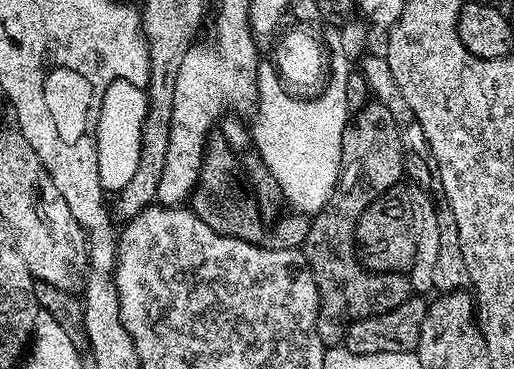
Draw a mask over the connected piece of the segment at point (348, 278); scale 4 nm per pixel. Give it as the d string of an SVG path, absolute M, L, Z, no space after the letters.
M370 101L362 109L351 112L348 124L342 133L342 153L344 161L342 174L338 184L338 193L328 198L328 204L316 215L311 216L308 224L308 236L304 239L302 250L306 261L312 267L312 276L318 285L320 294L320 308L318 309L318 337L322 337L325 348L335 347L343 340L348 327L362 317L378 315L398 309L413 294L412 283L407 274L382 273L381 271L368 271L360 263L356 253L356 222L358 217L382 193L397 186L401 182L400 174L406 171L404 161L404 146L398 125L394 117L390 117L390 109L386 105Z

